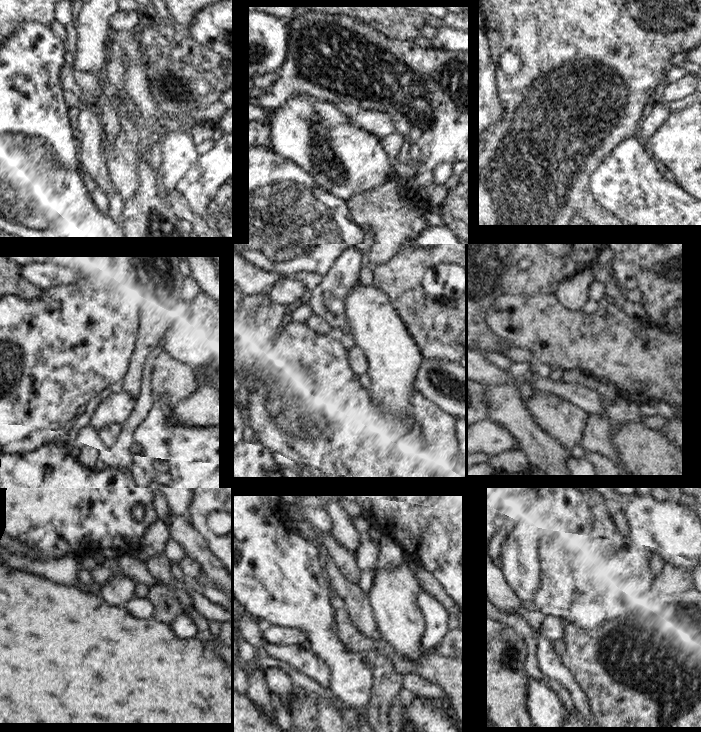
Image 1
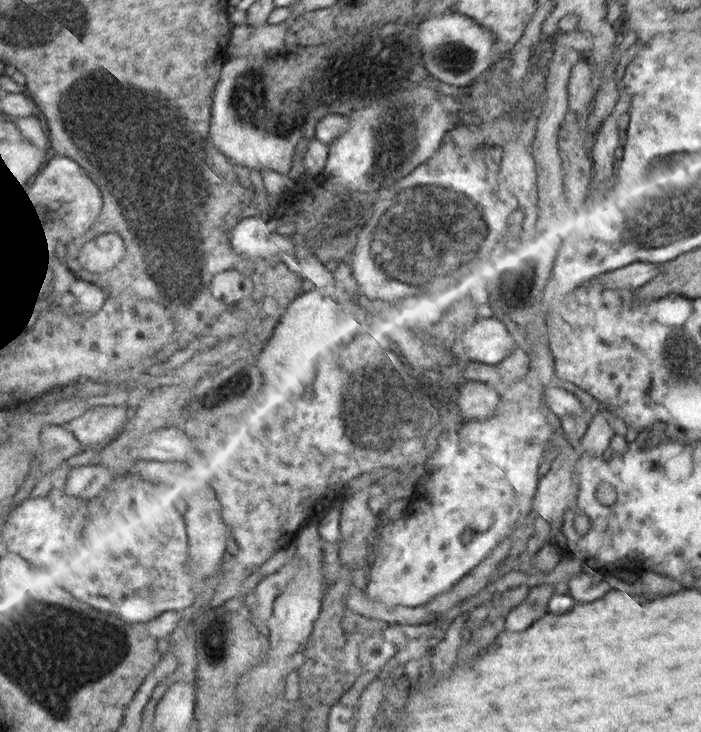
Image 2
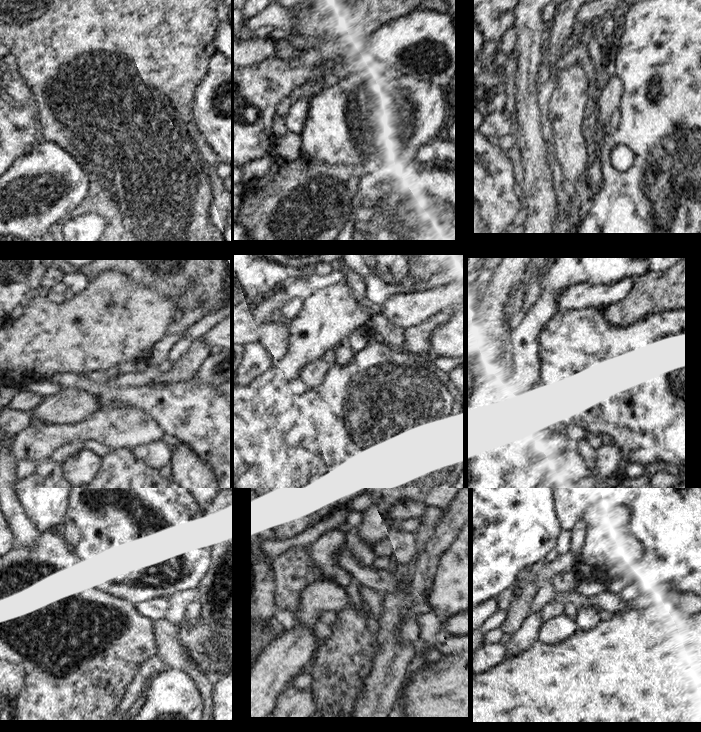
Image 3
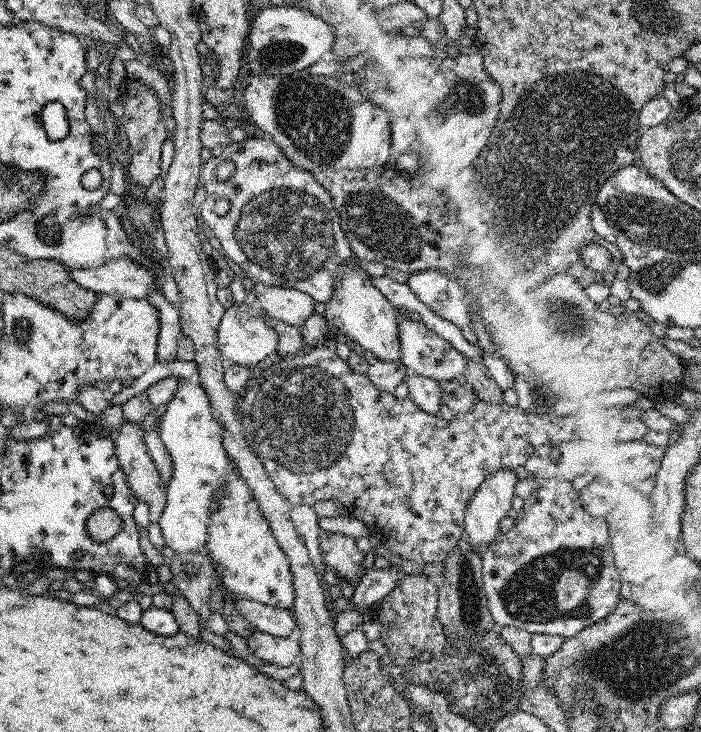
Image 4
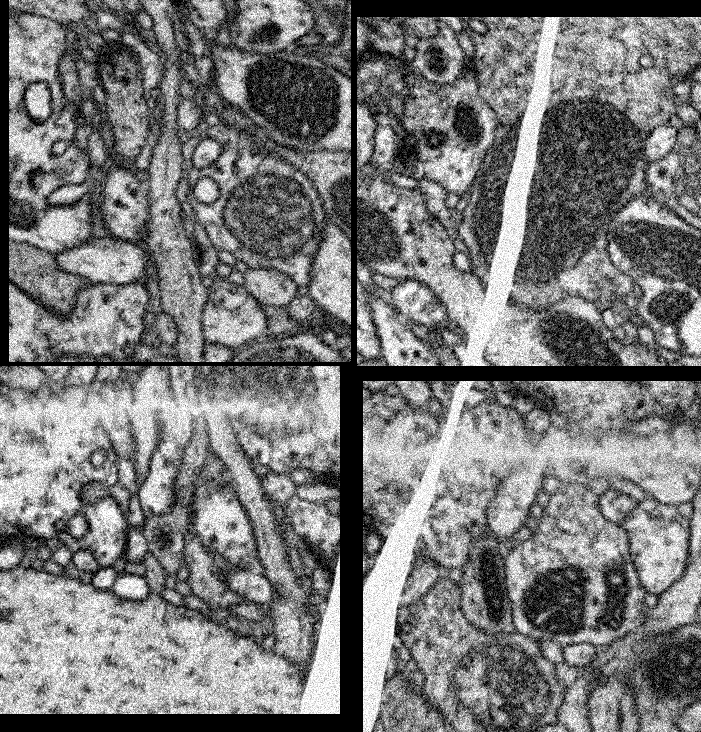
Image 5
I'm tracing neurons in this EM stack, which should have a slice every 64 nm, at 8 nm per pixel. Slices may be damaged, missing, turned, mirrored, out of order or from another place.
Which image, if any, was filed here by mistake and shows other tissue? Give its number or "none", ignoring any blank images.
none

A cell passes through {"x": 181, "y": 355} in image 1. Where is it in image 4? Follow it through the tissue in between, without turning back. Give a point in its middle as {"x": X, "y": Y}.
{"x": 243, "y": 340}

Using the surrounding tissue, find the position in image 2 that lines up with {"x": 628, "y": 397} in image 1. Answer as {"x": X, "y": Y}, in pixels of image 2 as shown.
{"x": 31, "y": 405}

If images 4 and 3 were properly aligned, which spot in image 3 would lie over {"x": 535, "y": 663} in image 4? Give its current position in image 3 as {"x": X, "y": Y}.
{"x": 159, "y": 626}

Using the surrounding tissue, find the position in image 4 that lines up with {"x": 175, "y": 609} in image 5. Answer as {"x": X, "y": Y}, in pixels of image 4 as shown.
{"x": 202, "y": 643}

